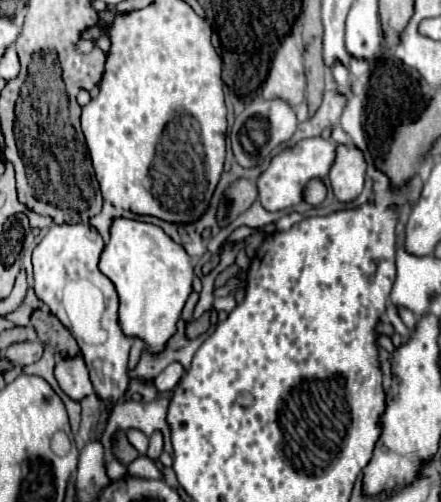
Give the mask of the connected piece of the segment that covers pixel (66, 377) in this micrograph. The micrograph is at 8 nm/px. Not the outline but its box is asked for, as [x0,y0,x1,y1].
[55,357,91,401]

